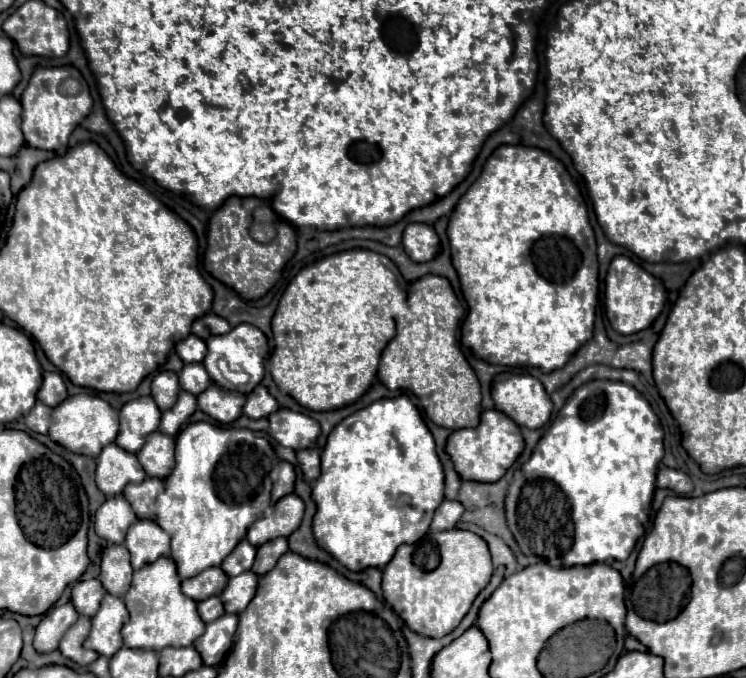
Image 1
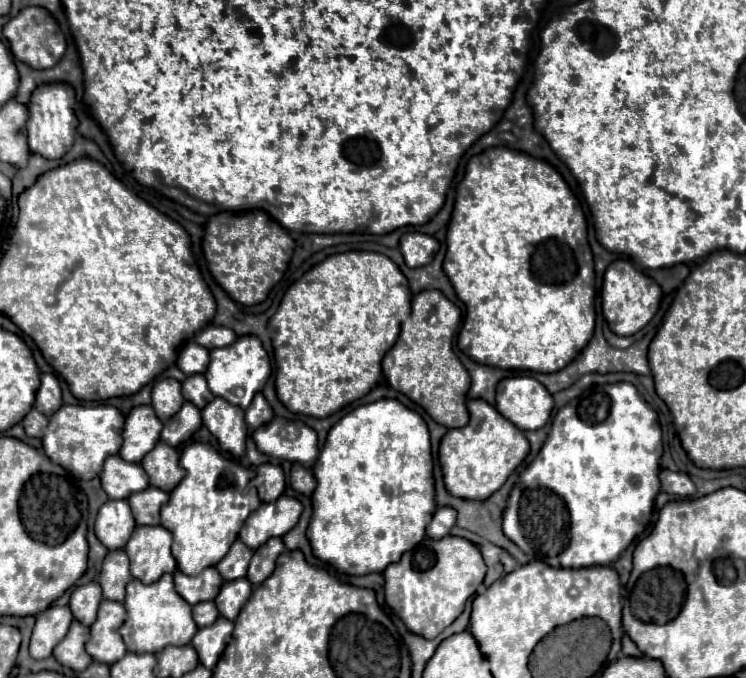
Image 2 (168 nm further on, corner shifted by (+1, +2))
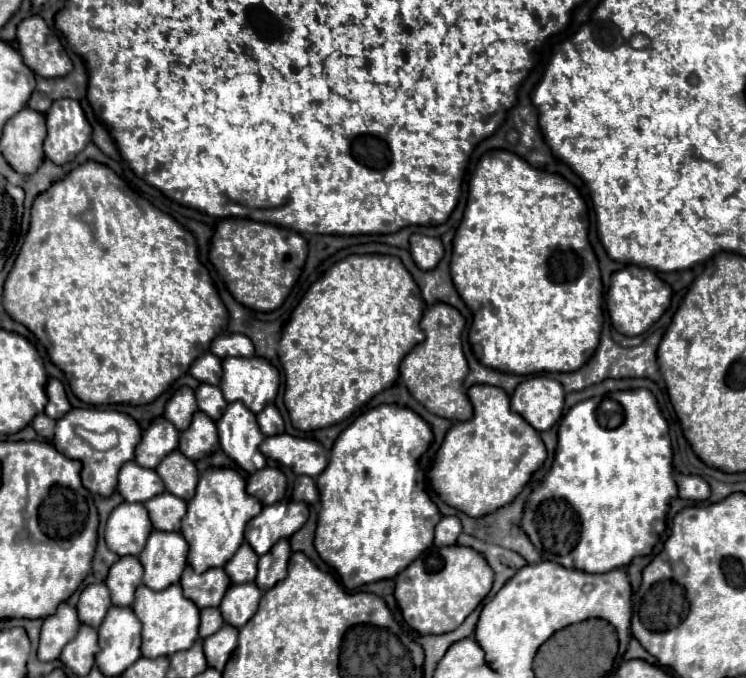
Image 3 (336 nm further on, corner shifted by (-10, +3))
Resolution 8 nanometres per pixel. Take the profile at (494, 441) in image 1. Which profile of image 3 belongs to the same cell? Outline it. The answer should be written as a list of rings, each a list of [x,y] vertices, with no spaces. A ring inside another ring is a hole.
[[[476,385],[468,389],[468,397],[474,407],[474,417],[464,423],[454,423],[446,433],[442,447],[436,453],[434,467],[428,471],[430,485],[438,491],[438,495],[452,507],[468,513],[470,517],[482,517],[486,513],[496,511],[502,505],[508,505],[528,483],[530,475],[546,461],[546,447],[532,425],[524,421],[518,413],[512,411],[508,395],[490,385]]]

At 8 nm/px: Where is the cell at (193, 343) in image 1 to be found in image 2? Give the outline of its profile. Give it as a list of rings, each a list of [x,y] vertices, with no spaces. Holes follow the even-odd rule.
[[[189,342],[177,358],[179,370],[187,376],[189,374],[203,374],[207,364],[209,364],[209,350],[199,346],[197,342]]]

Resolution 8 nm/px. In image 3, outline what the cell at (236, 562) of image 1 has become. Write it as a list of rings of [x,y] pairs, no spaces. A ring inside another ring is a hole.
[[[242,543],[242,547],[236,551],[236,555],[226,563],[226,573],[230,575],[234,585],[240,585],[244,581],[254,581],[256,579],[256,563],[258,555],[256,551],[248,545]]]

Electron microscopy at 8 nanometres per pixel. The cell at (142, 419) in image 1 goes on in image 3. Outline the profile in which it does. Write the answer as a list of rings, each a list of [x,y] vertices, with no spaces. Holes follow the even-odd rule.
[[[156,417],[142,433],[142,441],[136,447],[134,461],[142,467],[154,469],[168,453],[178,447],[178,429],[164,417]]]

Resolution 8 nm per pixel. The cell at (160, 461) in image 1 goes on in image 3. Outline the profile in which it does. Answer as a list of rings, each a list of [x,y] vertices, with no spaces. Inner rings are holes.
[[[178,449],[176,453],[170,453],[168,457],[164,457],[164,461],[160,461],[160,465],[156,467],[156,473],[162,477],[168,493],[182,497],[184,501],[188,501],[188,497],[196,493],[198,469],[194,461],[182,455]]]

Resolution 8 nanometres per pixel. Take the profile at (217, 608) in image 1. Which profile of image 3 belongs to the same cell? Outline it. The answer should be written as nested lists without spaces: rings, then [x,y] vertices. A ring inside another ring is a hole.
[[[208,607],[208,609],[202,609],[200,613],[202,613],[202,619],[200,619],[200,637],[202,639],[216,633],[216,629],[220,629],[220,625],[224,625],[220,609]]]

